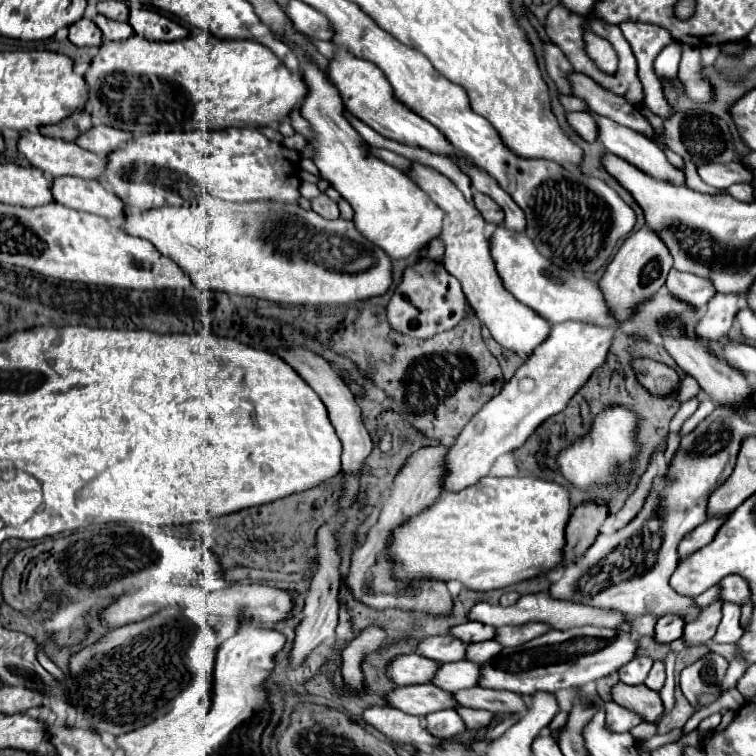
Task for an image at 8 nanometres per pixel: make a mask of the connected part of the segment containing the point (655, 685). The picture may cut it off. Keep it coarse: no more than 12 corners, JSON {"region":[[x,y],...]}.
{"region":[[654,661],[646,683],[660,691],[666,679],[664,663]]}

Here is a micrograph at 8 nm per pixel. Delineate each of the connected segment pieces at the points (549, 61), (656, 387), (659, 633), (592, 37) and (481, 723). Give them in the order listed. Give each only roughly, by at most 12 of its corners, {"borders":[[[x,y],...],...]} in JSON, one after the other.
{"borders":[[[544,43],[544,61],[548,77],[560,93],[570,93],[566,75],[572,65],[564,53]],[[650,359],[634,363],[638,381],[654,395],[670,395],[678,375]],[[664,615],[656,623],[658,643],[682,637],[684,621]],[[585,29],[588,57],[616,73],[618,57],[607,40]],[[456,709],[472,731],[484,729],[492,723],[496,713],[470,709]]]}

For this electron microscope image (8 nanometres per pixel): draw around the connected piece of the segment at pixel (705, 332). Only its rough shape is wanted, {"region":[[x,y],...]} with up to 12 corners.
{"region":[[716,293],[696,325],[714,343],[728,337],[738,295]]}

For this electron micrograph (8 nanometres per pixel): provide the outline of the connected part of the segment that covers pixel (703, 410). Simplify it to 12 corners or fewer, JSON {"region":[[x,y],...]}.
{"region":[[708,397],[702,399],[698,411],[682,427],[682,435],[690,433],[706,419],[716,405]]}

